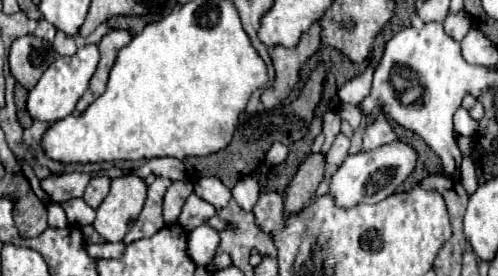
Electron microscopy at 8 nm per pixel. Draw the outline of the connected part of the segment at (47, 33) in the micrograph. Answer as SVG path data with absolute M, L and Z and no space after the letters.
M40 19L40 21L38 21L38 27L36 27L36 31L34 31L34 35L36 35L36 37L46 39L46 41L52 41L52 39L54 39L54 33L56 33L54 25L52 25L52 23L48 23L46 19Z

